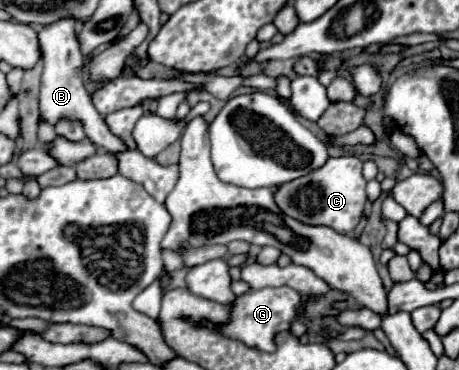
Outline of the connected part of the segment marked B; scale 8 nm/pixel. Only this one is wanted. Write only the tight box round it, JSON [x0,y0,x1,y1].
[38,17,128,153]

